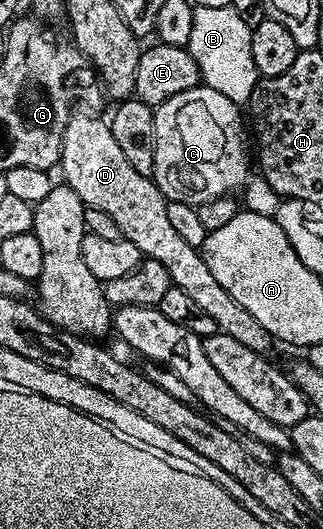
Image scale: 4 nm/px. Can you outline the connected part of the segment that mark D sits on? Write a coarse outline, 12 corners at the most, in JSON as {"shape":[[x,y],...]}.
{"shape":[[72,114],[59,163],[84,207],[140,256],[220,333],[260,353],[273,336],[233,301],[169,200],[129,165],[106,118]]}

